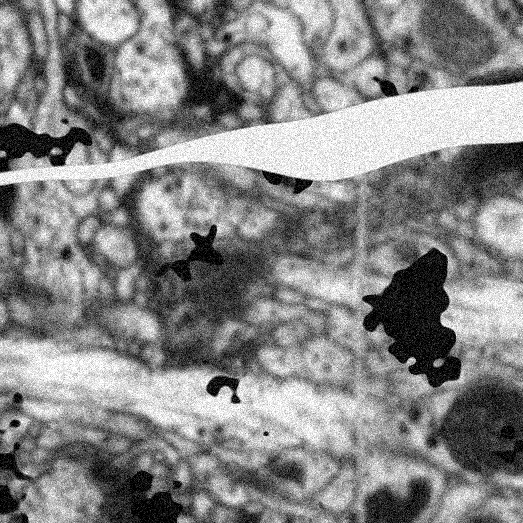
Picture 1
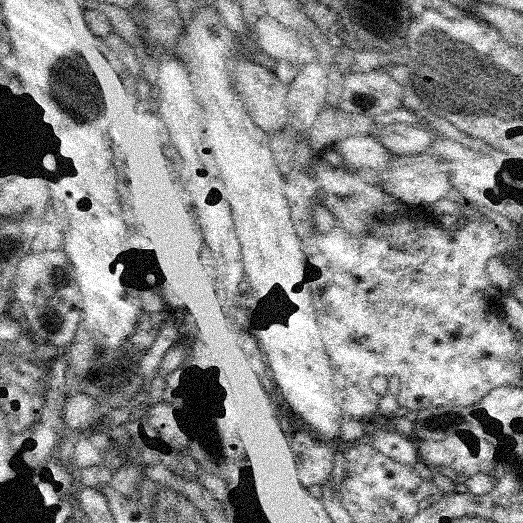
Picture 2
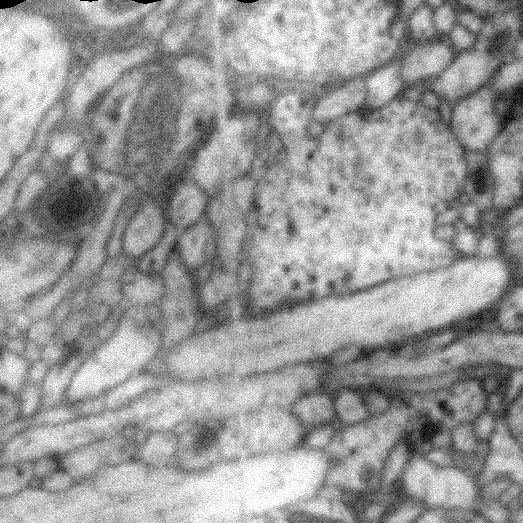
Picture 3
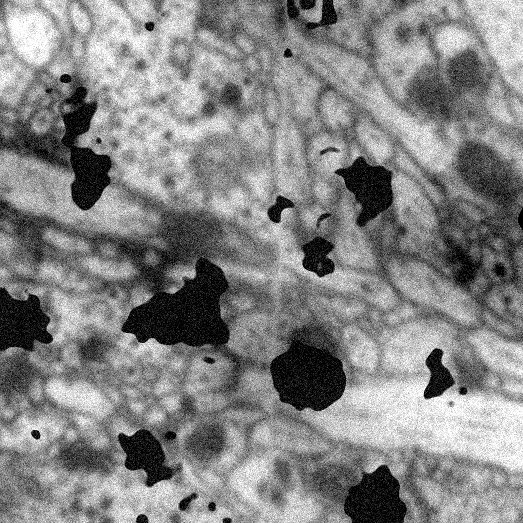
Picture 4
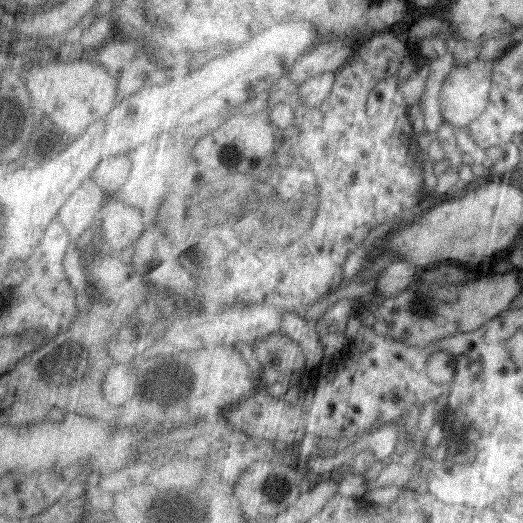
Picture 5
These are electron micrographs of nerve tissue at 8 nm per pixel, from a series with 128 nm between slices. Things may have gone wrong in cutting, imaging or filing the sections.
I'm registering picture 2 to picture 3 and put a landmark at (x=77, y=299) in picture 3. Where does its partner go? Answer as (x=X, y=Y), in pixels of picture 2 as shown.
(x=290, y=31)

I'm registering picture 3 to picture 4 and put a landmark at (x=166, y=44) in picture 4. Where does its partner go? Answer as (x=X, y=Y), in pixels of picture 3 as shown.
(x=345, y=141)

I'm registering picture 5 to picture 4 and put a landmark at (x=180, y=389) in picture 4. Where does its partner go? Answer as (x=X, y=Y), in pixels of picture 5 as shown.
(x=305, y=427)

